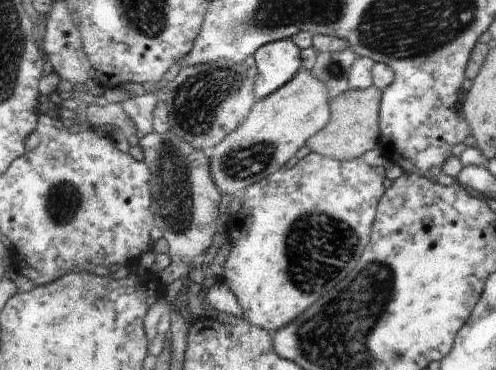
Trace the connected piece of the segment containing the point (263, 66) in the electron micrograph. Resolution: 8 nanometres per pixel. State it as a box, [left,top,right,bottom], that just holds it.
[254,38,301,102]

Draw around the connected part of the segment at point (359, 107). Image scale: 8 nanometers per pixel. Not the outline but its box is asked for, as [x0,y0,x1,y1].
[305,86,384,161]

